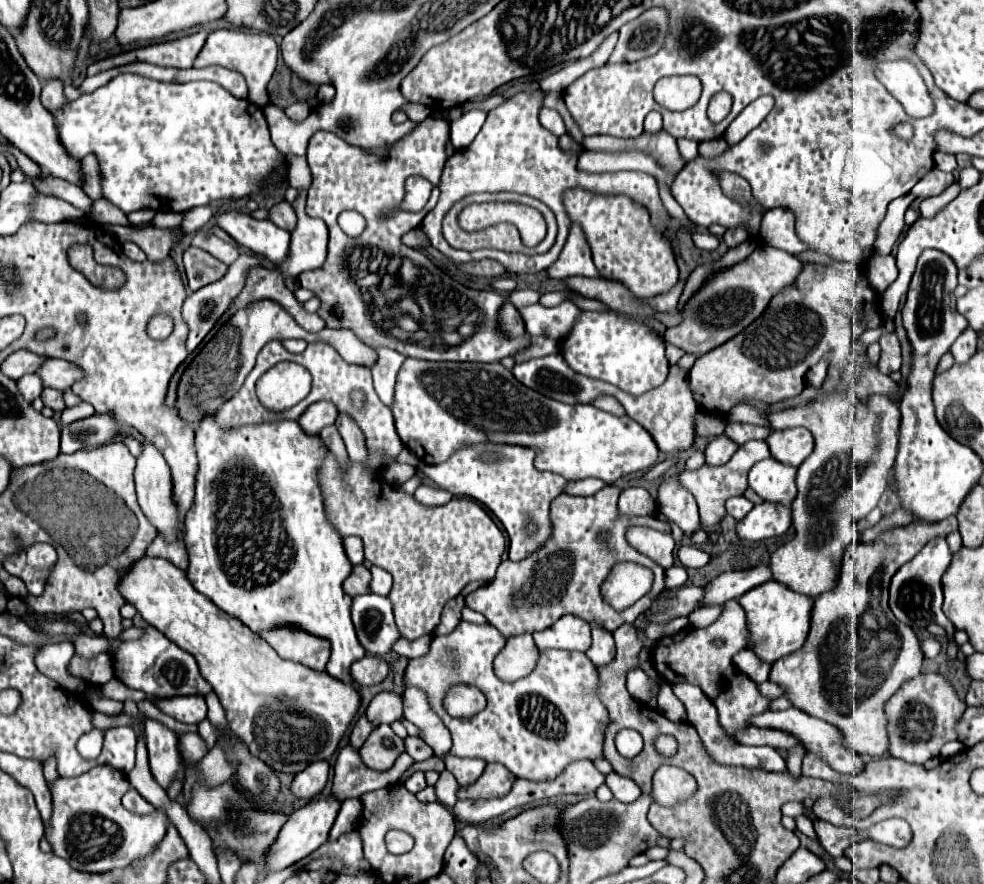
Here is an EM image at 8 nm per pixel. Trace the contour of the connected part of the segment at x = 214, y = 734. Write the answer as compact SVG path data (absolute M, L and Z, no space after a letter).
M204 719L200 725L198 725L198 733L208 741L208 747L212 745L212 743L216 743L216 739L218 739L218 729L208 721L208 719Z

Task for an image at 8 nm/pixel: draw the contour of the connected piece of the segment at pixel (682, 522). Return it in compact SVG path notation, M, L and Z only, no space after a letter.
M678 477L664 479L658 491L658 511L672 519L686 537L692 537L700 529L700 515L694 497L680 487Z

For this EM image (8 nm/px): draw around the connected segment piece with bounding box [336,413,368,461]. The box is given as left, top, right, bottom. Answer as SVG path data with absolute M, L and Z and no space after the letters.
M340 413L338 419L336 419L336 427L346 443L346 449L348 449L348 457L352 461L364 461L366 457L366 439L364 439L364 433L362 429L356 425L356 421L348 415L348 413Z

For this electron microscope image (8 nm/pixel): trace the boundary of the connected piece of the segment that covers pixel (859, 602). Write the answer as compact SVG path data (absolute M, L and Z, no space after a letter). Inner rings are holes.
M948 517L938 523L914 521L904 527L886 529L874 541L862 543L860 547L850 545L842 559L838 585L834 589L822 593L814 601L812 627L810 627L810 635L804 643L804 647L798 649L796 653L784 655L780 661L776 661L772 665L770 681L780 683L786 689L784 695L792 701L792 705L818 719L824 719L824 721L836 725L842 731L842 735L846 737L844 739L846 745L852 751L860 753L863 760L888 755L890 735L886 729L888 717L884 713L884 705L906 681L920 675L922 659L924 659L924 655L918 647L918 637L912 631L912 627L900 623L894 617L894 613L890 611L890 607L886 605L890 577L896 573L896 569L900 569L900 565L904 565L918 553L920 545L924 545L924 541L928 537L936 537L936 533L948 535L950 531L956 531L956 529L958 529L956 517ZM852 673L858 673L858 677L852 679Z

